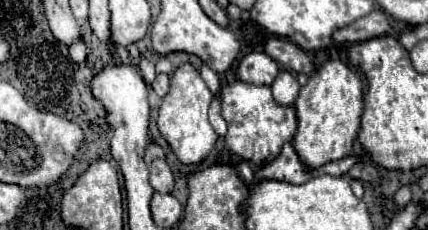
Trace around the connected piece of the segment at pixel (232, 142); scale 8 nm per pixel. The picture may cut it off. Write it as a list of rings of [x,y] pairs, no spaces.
[[[235,81],[235,83],[229,83],[221,89],[219,93],[219,101],[221,101],[221,115],[223,119],[227,121],[227,135],[225,135],[225,149],[245,161],[251,161],[259,167],[267,165],[269,161],[273,161],[279,153],[281,153],[281,147],[285,143],[289,143],[297,131],[297,115],[295,115],[295,107],[283,107],[279,103],[275,103],[273,95],[271,95],[271,87],[267,85],[249,85],[249,83],[241,83],[241,81]]]

